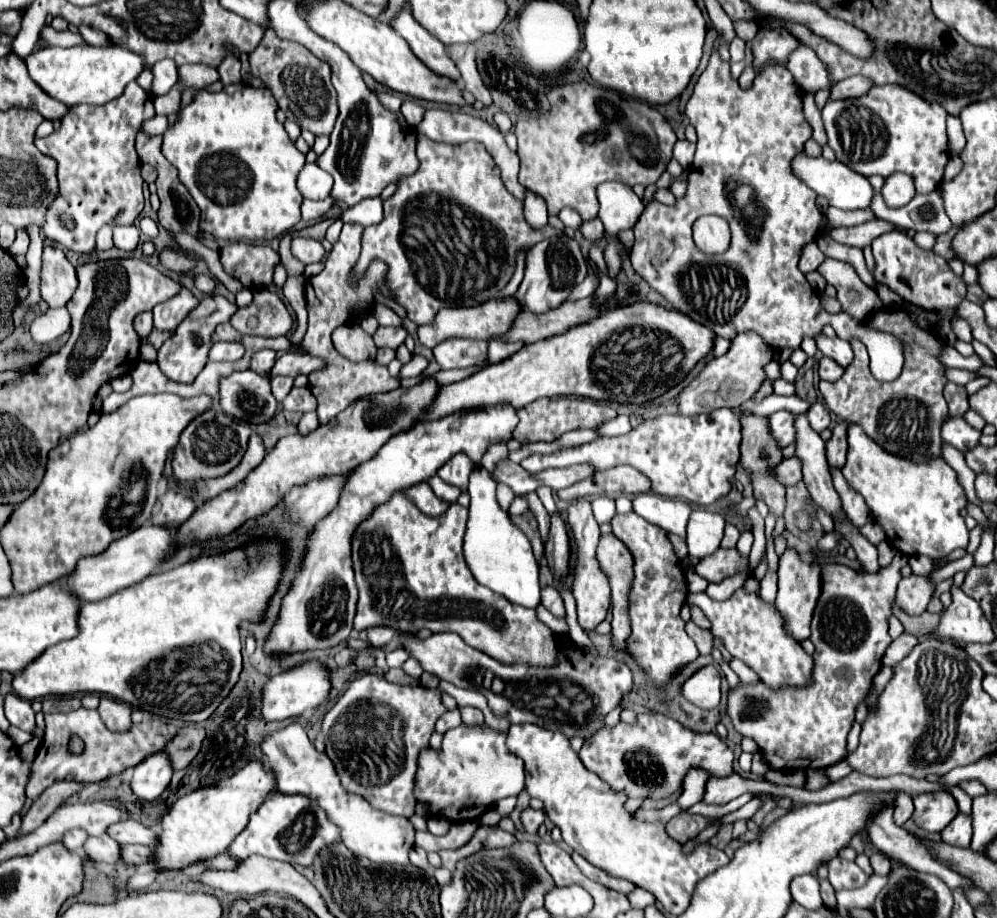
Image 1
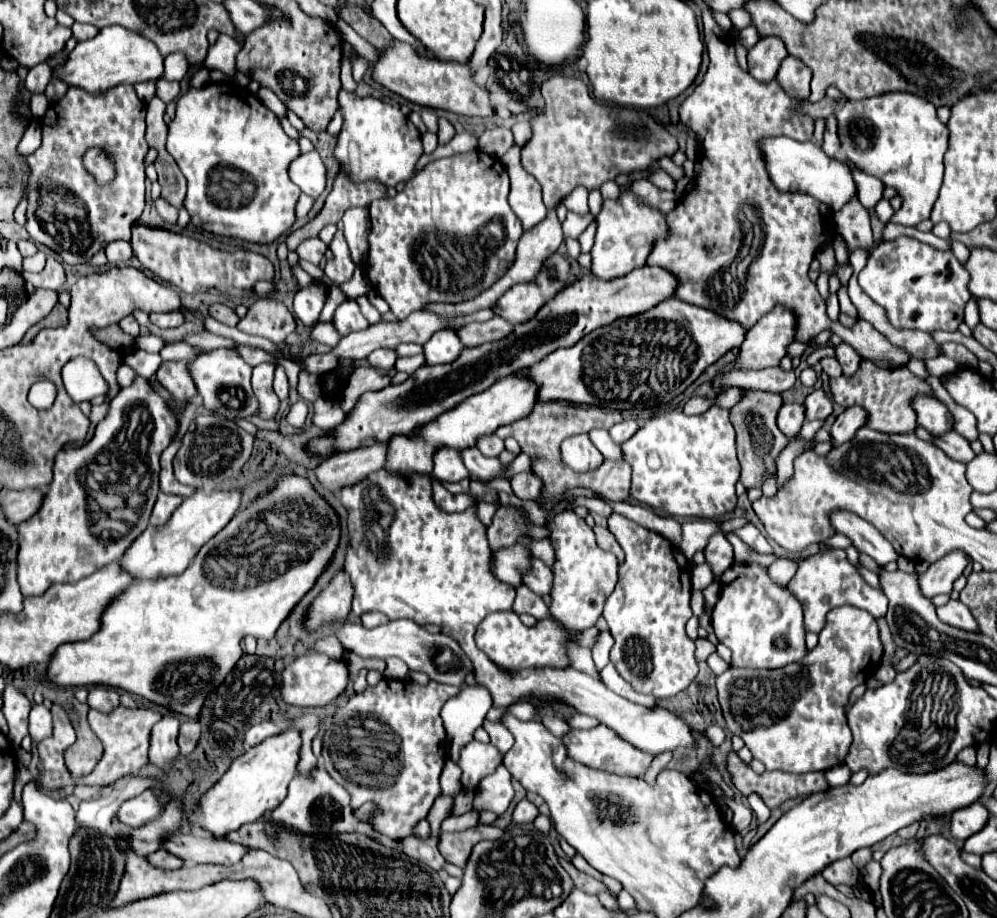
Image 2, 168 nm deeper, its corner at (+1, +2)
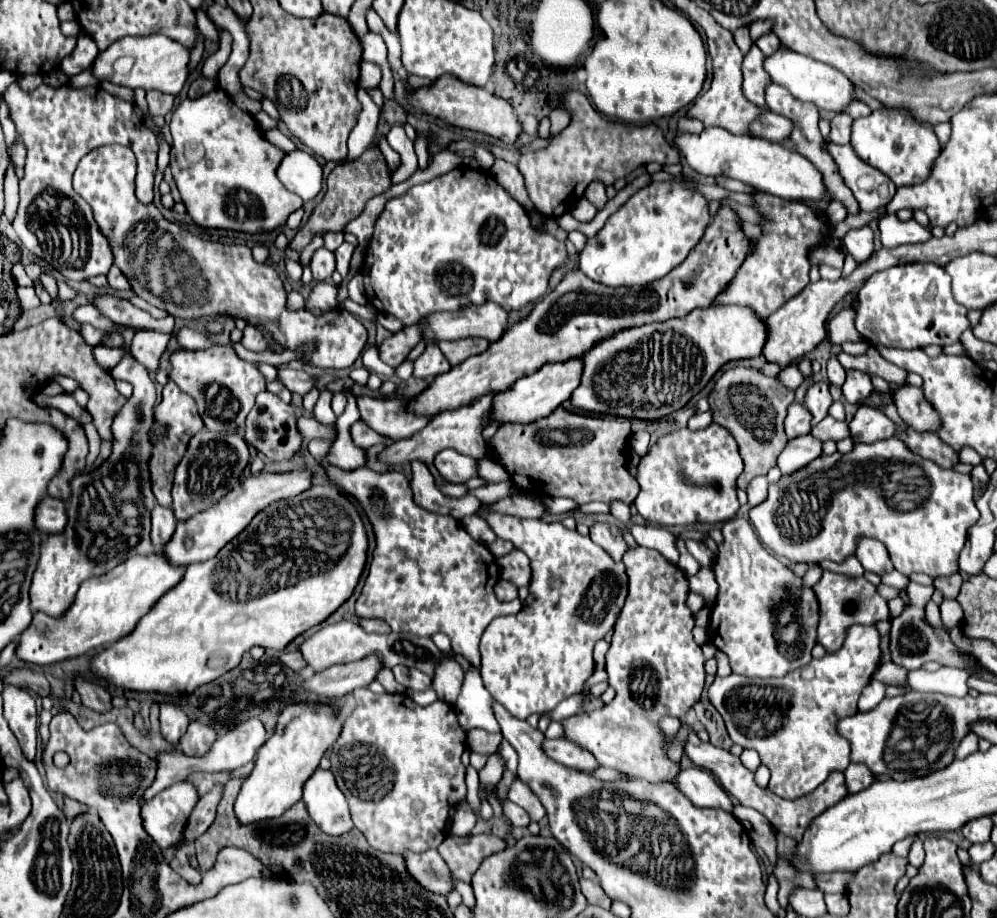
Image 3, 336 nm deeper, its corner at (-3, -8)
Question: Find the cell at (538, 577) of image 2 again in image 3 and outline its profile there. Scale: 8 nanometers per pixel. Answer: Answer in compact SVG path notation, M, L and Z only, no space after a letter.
M512 551L504 557L498 559L498 567L500 567L500 575L502 579L514 583L516 587L528 587L532 581L532 567L530 567L530 559L526 553L522 551Z

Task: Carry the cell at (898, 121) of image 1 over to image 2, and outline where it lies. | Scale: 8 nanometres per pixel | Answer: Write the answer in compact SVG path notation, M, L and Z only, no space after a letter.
M884 93L860 101L846 101L836 111L836 117L842 155L900 191L904 203L890 221L916 227L928 219L942 185L942 159L948 147L948 129L938 121L936 107L912 93Z

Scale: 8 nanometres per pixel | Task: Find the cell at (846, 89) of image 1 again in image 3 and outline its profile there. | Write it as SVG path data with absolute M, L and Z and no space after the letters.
M764 113L752 123L752 135L764 137L768 141L786 141L792 133L792 121L786 117L780 117L778 113Z

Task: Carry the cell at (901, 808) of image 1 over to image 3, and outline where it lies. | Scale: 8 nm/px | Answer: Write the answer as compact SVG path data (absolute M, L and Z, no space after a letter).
M916 837L916 841L912 843L910 847L910 853L908 853L908 861L914 865L914 867L920 867L922 861L924 861L924 849L922 849L922 839Z

